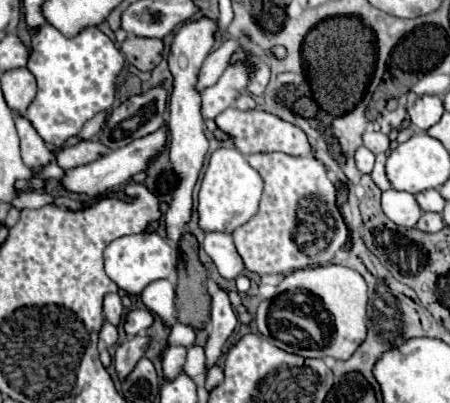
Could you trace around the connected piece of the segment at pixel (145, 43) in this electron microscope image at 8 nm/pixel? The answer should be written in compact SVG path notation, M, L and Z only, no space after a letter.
M129 35L121 43L121 51L127 57L131 65L135 65L139 71L153 71L163 53L163 41L161 39L147 39L147 37L135 37Z

